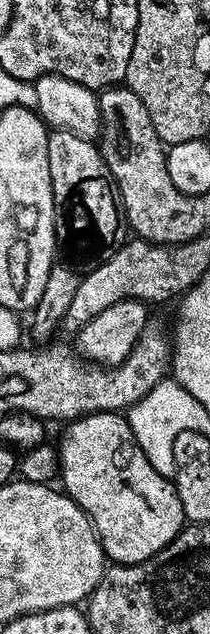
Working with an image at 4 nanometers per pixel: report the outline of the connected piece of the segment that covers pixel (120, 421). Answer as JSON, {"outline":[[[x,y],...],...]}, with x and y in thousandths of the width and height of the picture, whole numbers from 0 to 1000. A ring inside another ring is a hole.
{"outline":[[[443,650],[424,656],[371,656],[314,675],[329,677],[295,685],[290,700],[281,699],[281,759],[290,757],[295,763],[286,768],[310,781],[338,784],[424,812],[424,822],[443,825],[443,834],[462,839],[467,852],[481,853],[481,866],[495,868],[524,885],[562,890],[686,890],[757,868],[790,864],[862,841],[867,833],[886,831],[871,792],[852,792],[852,779],[829,759],[810,752],[757,748],[757,741],[738,741],[738,735],[719,735],[719,729],[700,729],[700,716],[681,716],[681,710],[652,702],[643,685],[590,655],[548,650]]]}

